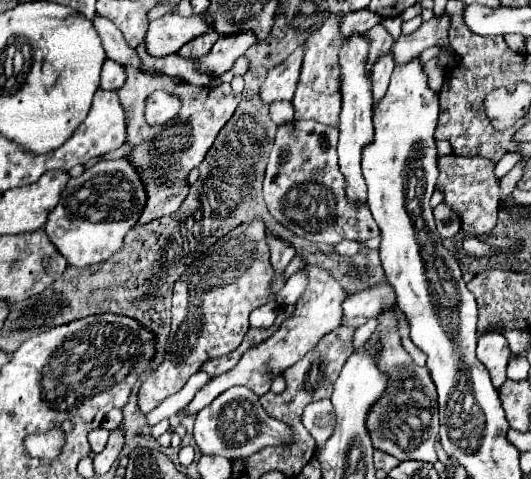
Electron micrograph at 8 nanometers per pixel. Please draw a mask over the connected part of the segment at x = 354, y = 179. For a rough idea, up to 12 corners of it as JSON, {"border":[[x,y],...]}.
{"border":[[368,43],[340,51],[342,113],[338,165],[346,199],[366,203],[362,149],[374,139]]}

